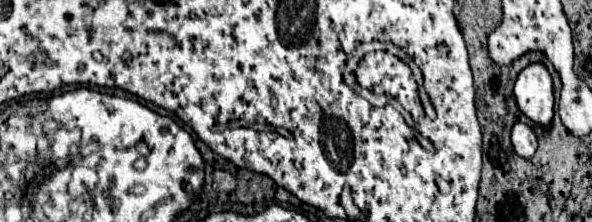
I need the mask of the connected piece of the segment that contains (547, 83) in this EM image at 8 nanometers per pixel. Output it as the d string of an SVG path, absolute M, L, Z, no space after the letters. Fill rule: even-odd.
M543 63L527 65L515 81L515 99L523 115L547 127L553 119L553 81Z

